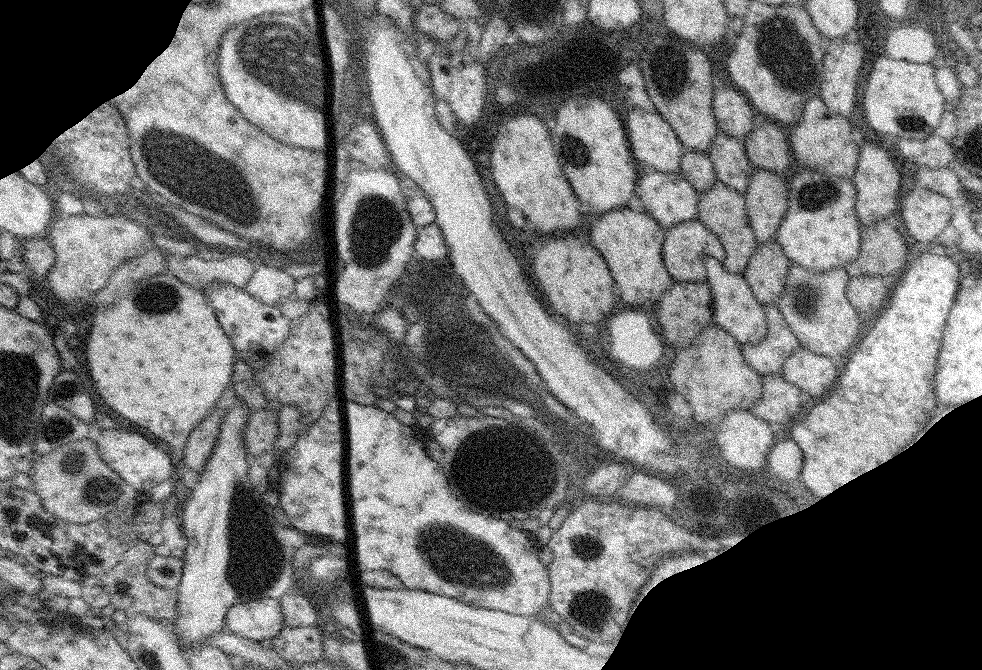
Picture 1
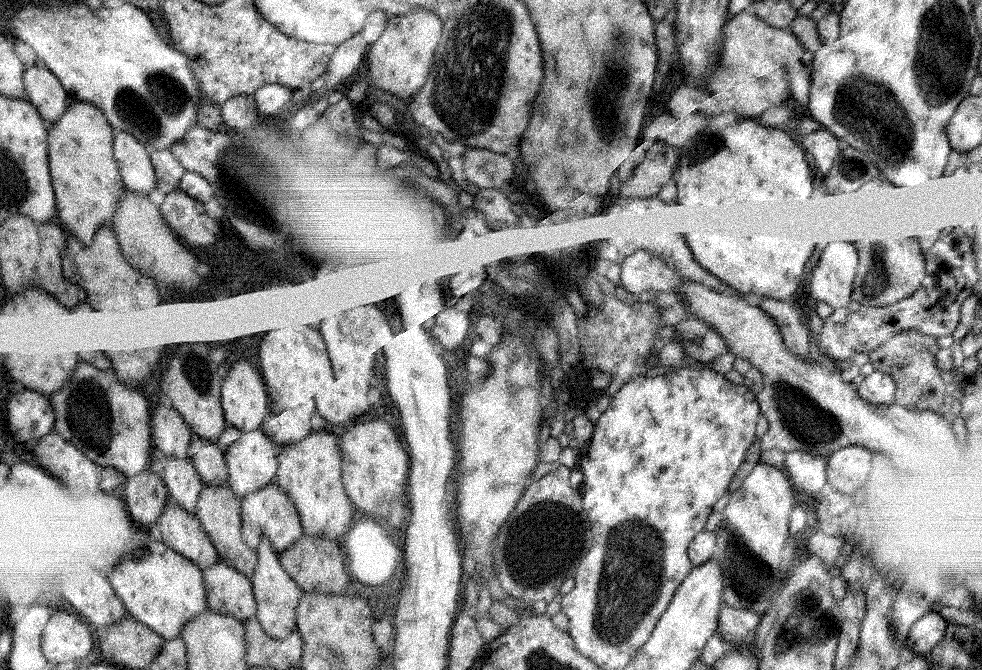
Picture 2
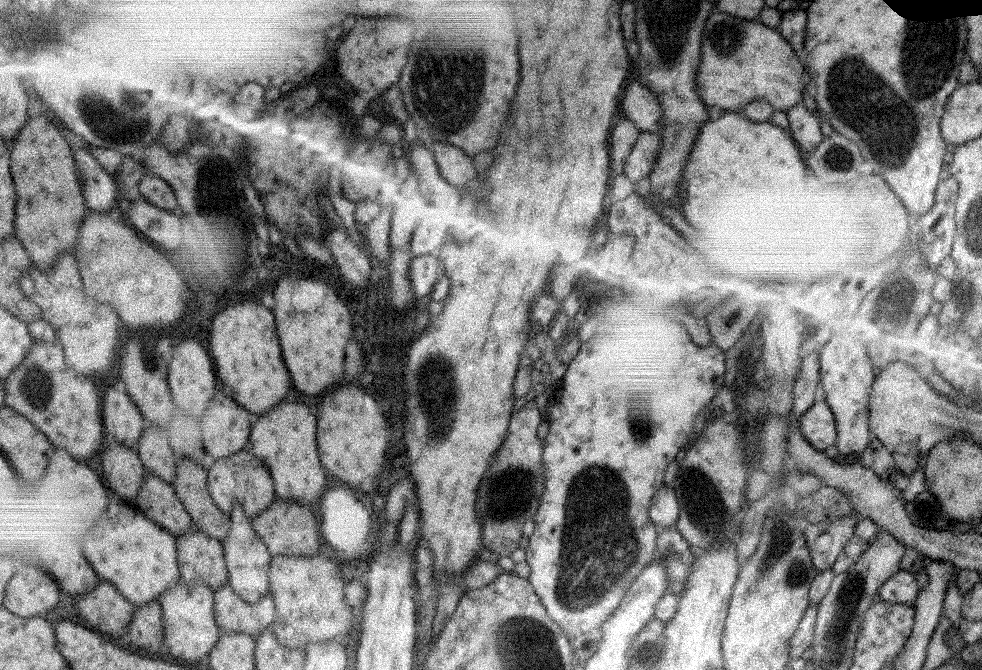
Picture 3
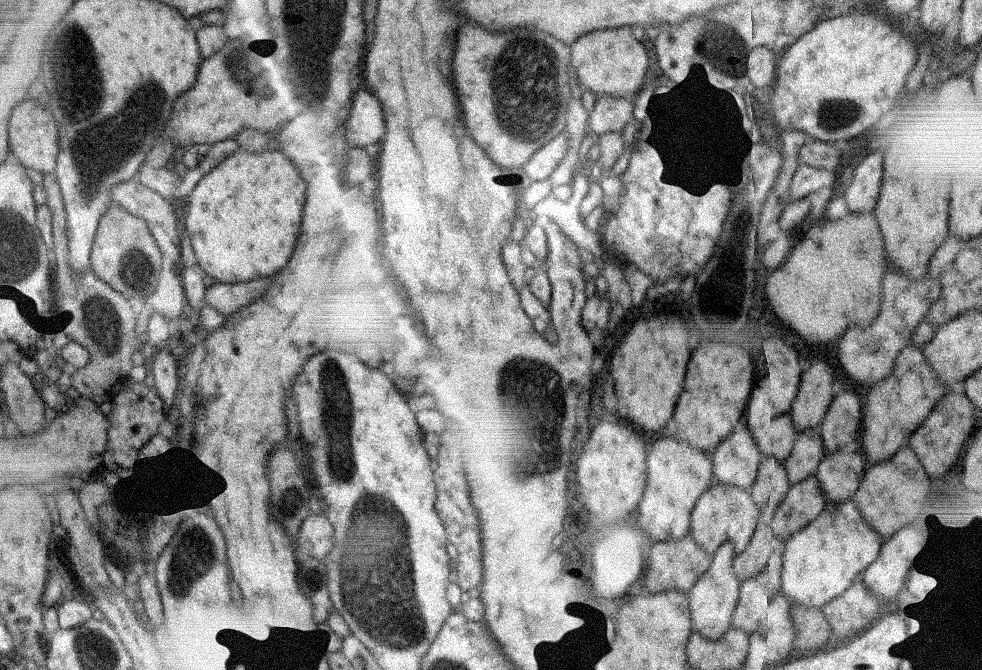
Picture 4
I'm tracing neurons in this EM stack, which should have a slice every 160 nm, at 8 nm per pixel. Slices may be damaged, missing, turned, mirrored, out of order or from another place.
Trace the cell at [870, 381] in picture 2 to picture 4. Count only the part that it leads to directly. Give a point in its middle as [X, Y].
[137, 412]

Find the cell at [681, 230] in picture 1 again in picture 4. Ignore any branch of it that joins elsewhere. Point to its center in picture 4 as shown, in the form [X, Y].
[728, 514]

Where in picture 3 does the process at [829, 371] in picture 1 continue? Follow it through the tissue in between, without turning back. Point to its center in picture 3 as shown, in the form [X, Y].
[230, 658]

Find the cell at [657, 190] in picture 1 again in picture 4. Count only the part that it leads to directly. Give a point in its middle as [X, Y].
[737, 461]

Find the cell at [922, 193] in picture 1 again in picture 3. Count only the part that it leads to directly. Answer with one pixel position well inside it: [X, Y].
[31, 593]

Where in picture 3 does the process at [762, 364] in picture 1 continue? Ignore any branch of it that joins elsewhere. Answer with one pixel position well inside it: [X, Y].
[233, 616]

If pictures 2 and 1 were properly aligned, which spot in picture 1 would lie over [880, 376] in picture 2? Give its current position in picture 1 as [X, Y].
[165, 570]

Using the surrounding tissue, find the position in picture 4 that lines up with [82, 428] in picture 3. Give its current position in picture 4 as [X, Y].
[886, 407]

